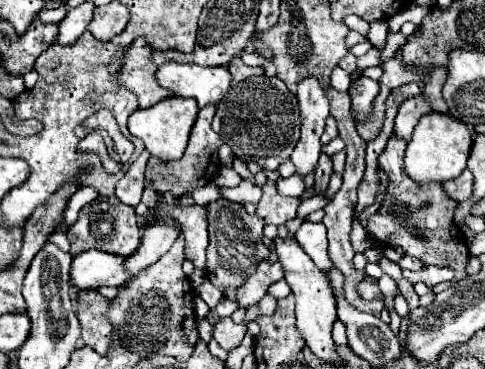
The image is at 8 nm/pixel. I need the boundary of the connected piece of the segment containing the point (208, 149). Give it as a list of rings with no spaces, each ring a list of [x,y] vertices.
[[[207,104],[205,108],[199,110],[199,116],[193,124],[193,130],[191,130],[191,136],[189,136],[186,150],[181,156],[181,160],[177,160],[175,164],[163,164],[159,162],[157,158],[149,158],[147,162],[147,170],[145,170],[145,178],[147,182],[151,180],[153,182],[153,188],[157,192],[173,192],[177,198],[193,192],[197,186],[205,186],[211,182],[211,178],[215,176],[215,172],[221,168],[219,164],[219,158],[217,158],[217,148],[223,144],[223,140],[219,138],[219,134],[213,132],[211,128],[211,120],[213,120],[213,114],[215,114],[215,104]]]

